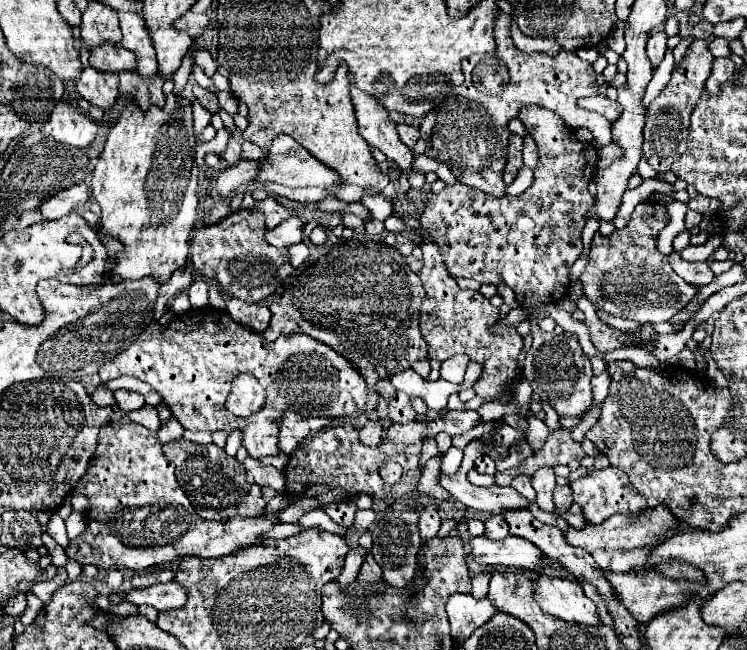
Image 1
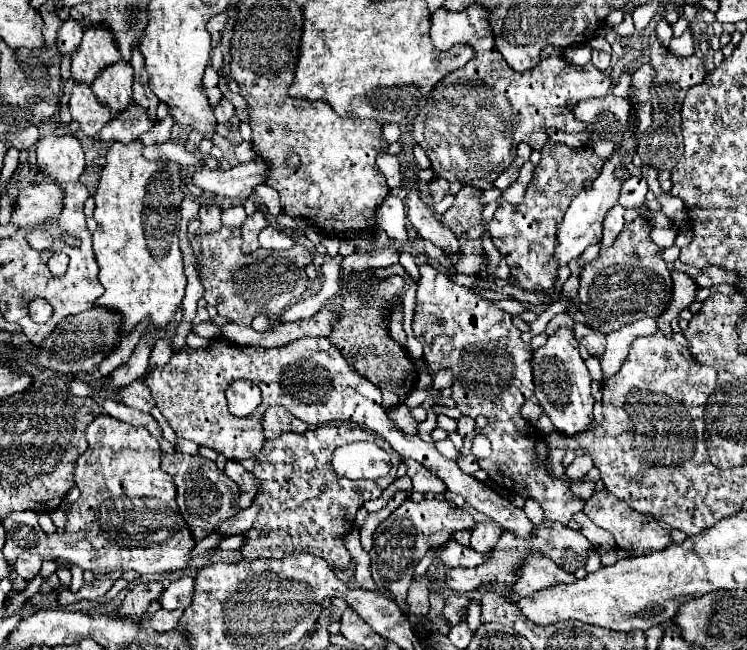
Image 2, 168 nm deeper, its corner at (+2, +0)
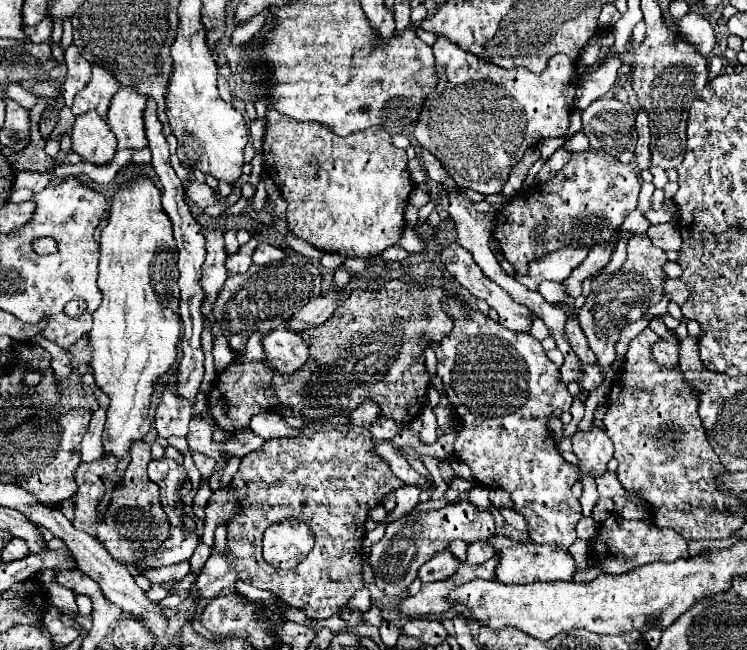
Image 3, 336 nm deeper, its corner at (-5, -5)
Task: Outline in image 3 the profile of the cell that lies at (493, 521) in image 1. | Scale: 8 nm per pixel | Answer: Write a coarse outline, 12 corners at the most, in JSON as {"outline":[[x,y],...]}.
{"outline":[[488,540],[468,546],[466,564],[478,566],[492,558],[494,550]]}

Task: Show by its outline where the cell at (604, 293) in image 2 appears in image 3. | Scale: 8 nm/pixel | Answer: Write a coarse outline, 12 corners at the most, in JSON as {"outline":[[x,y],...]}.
{"outline":[[646,234],[596,274],[578,322],[602,368],[626,324],[664,296],[666,252]]}

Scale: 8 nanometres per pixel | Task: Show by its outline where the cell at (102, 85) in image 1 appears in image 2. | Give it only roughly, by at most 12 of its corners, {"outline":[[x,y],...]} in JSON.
{"outline":[[85,85],[73,87],[69,113],[87,137],[111,121]]}

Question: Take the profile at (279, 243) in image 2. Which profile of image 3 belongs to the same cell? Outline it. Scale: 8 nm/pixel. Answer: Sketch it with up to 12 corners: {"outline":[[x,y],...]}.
{"outline":[[258,244],[254,250],[256,264],[282,260],[286,252],[272,244]]}

